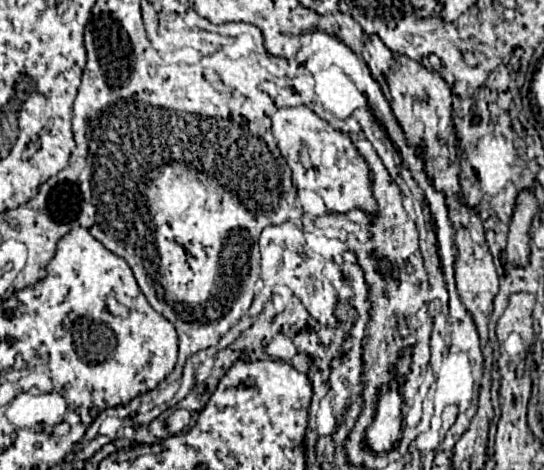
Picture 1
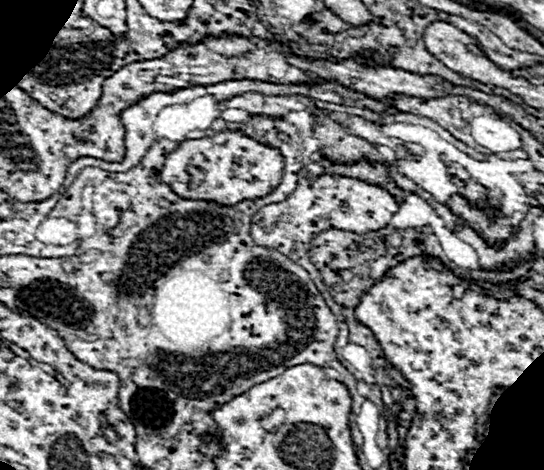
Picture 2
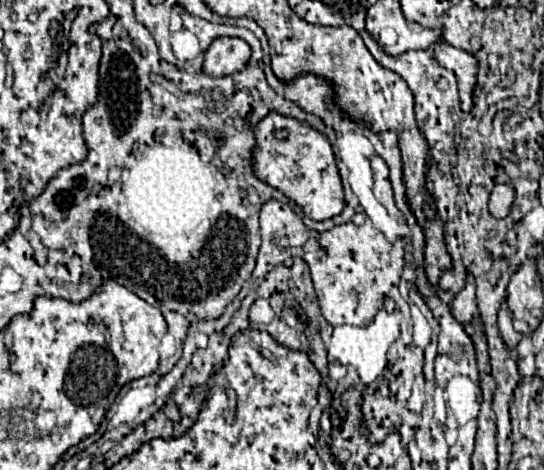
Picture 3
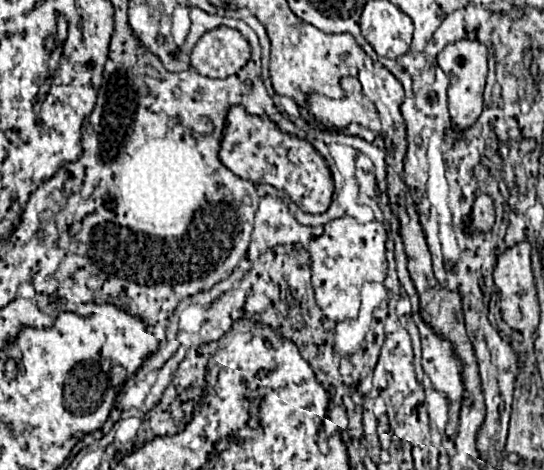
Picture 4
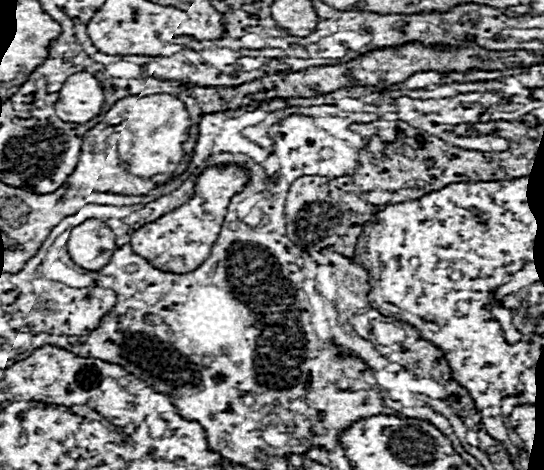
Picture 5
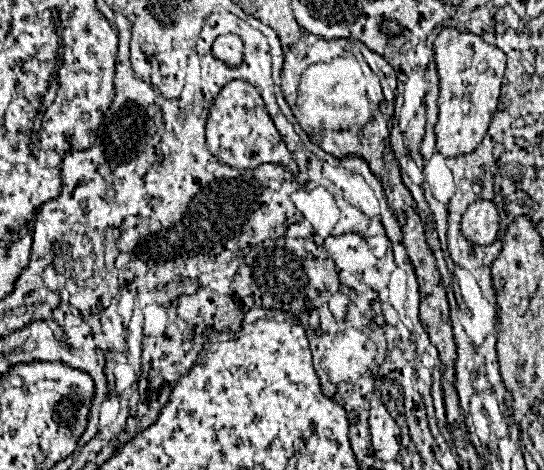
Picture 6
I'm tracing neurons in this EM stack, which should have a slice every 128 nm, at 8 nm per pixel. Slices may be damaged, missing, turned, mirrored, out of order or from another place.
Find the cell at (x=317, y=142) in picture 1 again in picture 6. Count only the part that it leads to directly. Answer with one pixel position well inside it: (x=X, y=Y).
(x=239, y=133)

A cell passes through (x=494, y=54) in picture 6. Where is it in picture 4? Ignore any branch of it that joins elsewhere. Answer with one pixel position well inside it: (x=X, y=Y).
(x=465, y=94)

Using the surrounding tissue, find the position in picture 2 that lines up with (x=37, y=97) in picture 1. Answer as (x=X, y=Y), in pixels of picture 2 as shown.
(x=46, y=388)

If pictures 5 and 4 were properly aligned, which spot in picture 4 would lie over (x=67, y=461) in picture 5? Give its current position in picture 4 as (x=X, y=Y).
(x=4, y=54)

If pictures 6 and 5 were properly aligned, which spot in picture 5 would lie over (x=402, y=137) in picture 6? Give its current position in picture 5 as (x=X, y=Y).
(x=199, y=82)

